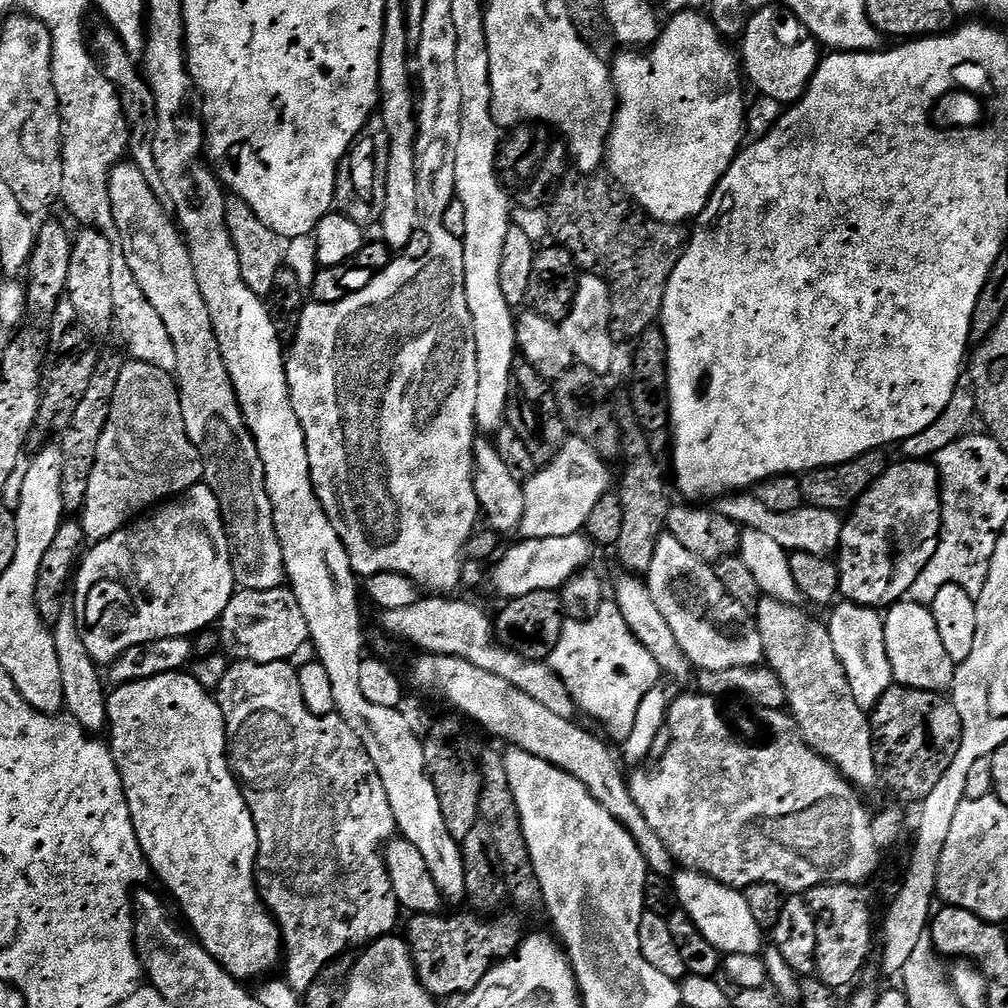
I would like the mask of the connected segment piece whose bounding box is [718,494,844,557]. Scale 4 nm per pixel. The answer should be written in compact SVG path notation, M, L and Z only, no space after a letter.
M728 494L719 501L718 511L744 528L753 528L769 538L774 538L785 552L805 552L815 556L831 557L840 547L840 535L844 529L841 513L802 506L793 512L766 510L755 494Z

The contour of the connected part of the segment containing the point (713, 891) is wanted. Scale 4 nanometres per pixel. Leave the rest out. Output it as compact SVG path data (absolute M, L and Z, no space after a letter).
M680 870L674 876L674 895L679 907L691 918L694 926L702 930L706 942L713 944L721 954L754 956L765 947L765 933L758 922L754 922L754 913L750 911L750 906L746 906L746 898L741 889L728 888L701 872Z

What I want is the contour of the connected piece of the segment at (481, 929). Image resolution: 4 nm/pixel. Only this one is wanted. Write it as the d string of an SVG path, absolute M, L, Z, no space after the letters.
M416 914L409 919L412 921L408 924L406 939L412 950L412 961L416 963L416 977L431 996L459 997L472 992L491 968L508 959L520 947L522 931L519 915L496 914L491 918L467 915Z

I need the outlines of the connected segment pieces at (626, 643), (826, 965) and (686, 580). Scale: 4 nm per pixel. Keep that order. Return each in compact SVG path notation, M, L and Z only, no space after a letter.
M605 602L602 610L589 620L568 620L550 663L566 690L570 690L577 709L604 724L616 742L630 738L638 705L662 680L660 667L650 658L646 646L634 638L630 626L626 626L626 618L622 618L622 610L614 602Z
M823 884L806 894L808 909L814 914L818 930L815 975L826 986L843 990L847 984L855 985L868 951L872 948L872 920L868 917L868 900L854 884Z
M667 534L658 538L646 583L650 598L654 598L662 618L666 618L670 630L674 630L674 638L678 638L678 646L682 646L693 669L713 672L754 668L764 660L762 634L756 629L756 621L749 609L730 598L722 582L718 582L715 567L690 554L678 538Z

